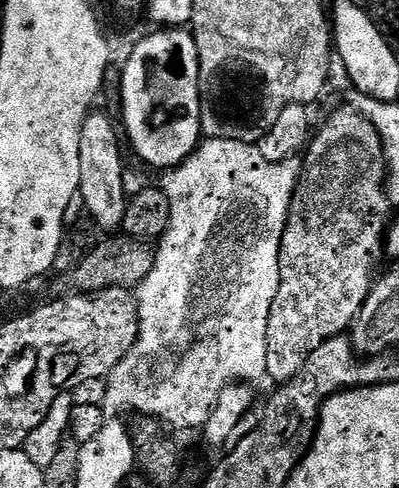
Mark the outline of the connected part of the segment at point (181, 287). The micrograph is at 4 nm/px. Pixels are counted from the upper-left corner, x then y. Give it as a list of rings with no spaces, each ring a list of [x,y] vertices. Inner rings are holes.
[[[208,138],[202,140],[189,156],[188,161],[168,170],[159,182],[160,188],[169,200],[169,230],[166,231],[156,246],[153,255],[151,275],[143,279],[136,290],[137,298],[137,342],[131,351],[111,372],[105,385],[105,401],[103,408],[106,414],[137,413],[142,418],[156,418],[166,426],[174,425],[177,429],[189,429],[192,425],[201,427],[212,412],[220,392],[234,383],[254,383],[266,376],[267,367],[267,323],[271,315],[271,303],[275,303],[275,295],[279,291],[279,251],[283,231],[289,214],[289,204],[299,180],[299,165],[296,160],[274,163],[263,159],[260,148],[256,144],[237,142],[225,138]]]

